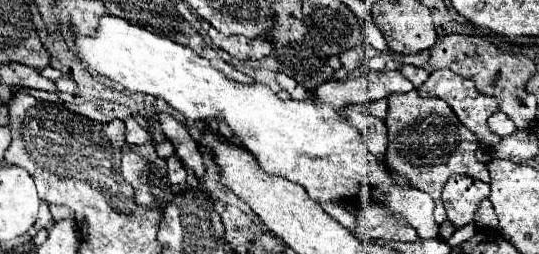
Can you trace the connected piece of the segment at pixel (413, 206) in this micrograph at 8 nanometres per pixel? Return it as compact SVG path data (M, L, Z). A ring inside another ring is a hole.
M101 17L97 35L77 37L75 47L89 67L127 91L141 91L165 99L173 109L195 121L223 121L239 145L257 159L263 171L303 185L313 201L355 201L369 191L369 195L389 213L407 219L419 237L437 237L439 225L433 219L433 197L425 191L397 185L389 171L367 151L361 133L339 115L339 109L349 103L363 105L367 101L387 99L391 93L413 91L413 83L405 79L401 71L371 71L357 79L325 81L315 89L315 101L283 101L275 97L267 85L237 83L225 77L225 73L215 69L207 59L199 57L193 49L173 43L171 39L155 35L121 17Z

